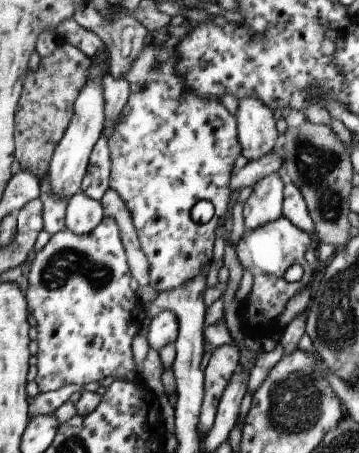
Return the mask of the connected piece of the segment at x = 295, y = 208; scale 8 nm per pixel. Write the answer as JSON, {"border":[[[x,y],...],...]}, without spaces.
{"border":[[[284,184],[282,216],[292,222],[299,230],[307,234],[315,232],[315,225],[308,211],[305,199],[295,184]]]}

